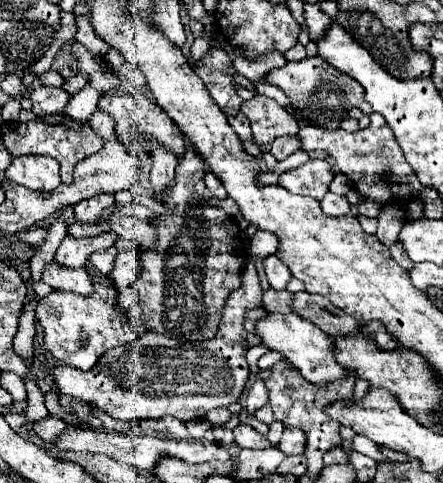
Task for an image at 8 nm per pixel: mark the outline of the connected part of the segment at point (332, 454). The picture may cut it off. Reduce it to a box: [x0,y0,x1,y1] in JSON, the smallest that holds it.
[324,448,346,466]

